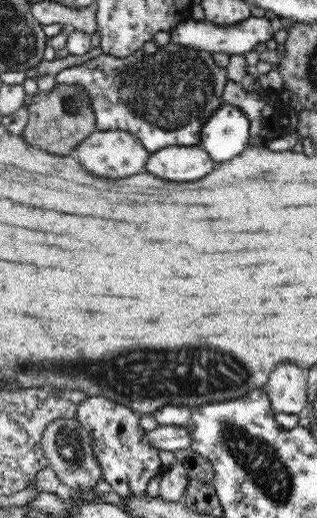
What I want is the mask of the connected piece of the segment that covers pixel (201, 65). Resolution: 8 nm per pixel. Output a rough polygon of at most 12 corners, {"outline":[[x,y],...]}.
{"outline":[[148,41],[55,75],[96,129],[199,145],[224,103],[212,53]]}

